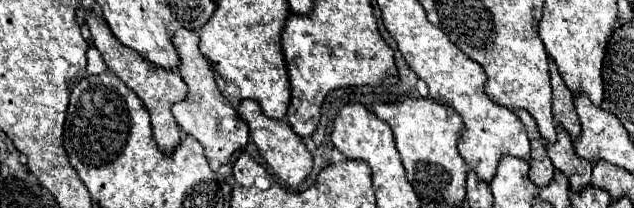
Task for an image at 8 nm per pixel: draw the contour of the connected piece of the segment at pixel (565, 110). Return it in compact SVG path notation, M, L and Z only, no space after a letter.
M549 58L549 70L551 70L551 86L553 86L553 116L555 116L555 122L561 124L573 140L577 140L579 134L581 134L581 126L579 126L579 116L577 116L575 106L573 106L573 94L565 86L563 78L559 76L559 70L553 62L553 58Z

